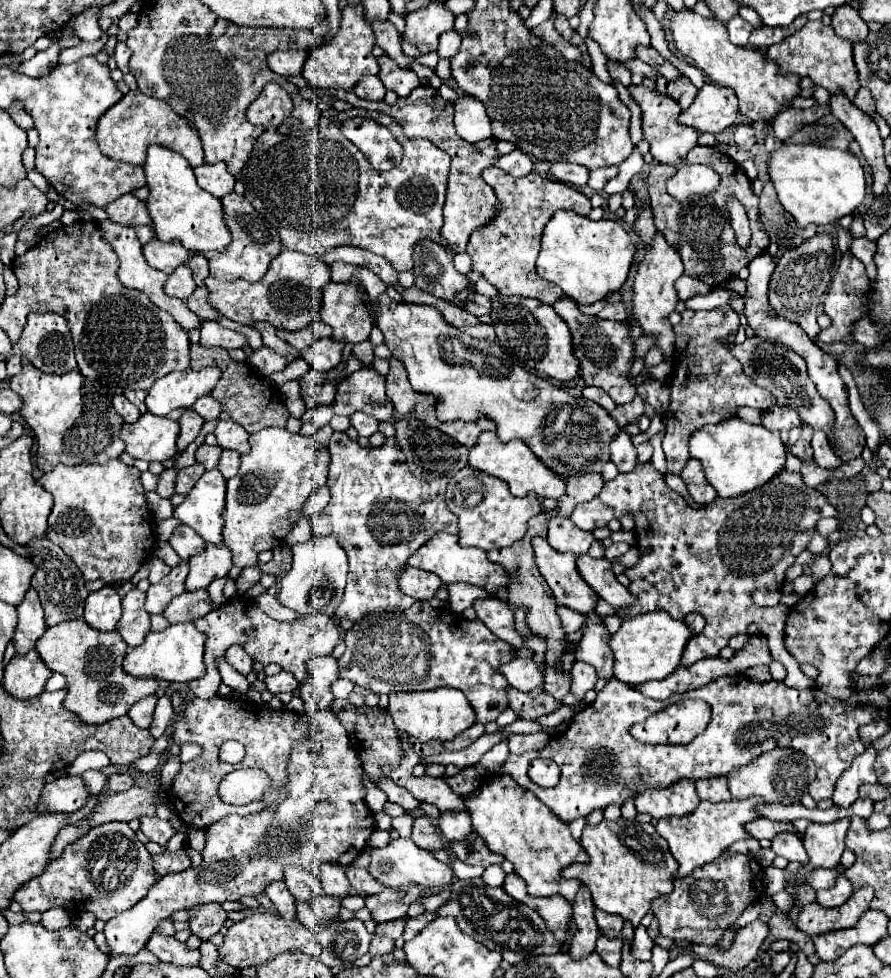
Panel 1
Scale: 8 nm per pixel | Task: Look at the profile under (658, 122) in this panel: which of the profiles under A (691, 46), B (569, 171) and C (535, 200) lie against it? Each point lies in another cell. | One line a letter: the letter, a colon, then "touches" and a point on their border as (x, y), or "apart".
A: apart
B: apart
C: apart

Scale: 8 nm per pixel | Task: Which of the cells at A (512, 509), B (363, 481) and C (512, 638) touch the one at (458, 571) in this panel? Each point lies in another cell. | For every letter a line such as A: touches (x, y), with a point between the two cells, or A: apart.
A: touches (469, 546)
B: touches (427, 540)
C: touches (497, 598)

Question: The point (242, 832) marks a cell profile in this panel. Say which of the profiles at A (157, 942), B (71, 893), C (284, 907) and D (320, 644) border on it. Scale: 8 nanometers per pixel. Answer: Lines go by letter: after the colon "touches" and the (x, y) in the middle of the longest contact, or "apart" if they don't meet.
A: touches (148, 939)
B: touches (135, 904)
C: touches (271, 882)
D: touches (307, 668)

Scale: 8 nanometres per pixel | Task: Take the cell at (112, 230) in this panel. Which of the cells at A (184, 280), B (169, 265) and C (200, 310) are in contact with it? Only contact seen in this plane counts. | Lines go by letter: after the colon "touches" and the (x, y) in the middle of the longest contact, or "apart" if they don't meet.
A: touches (168, 294)
B: touches (150, 264)
C: touches (192, 311)

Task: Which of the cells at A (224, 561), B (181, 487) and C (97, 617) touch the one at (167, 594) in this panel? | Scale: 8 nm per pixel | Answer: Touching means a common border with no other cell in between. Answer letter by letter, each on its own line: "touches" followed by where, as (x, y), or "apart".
A: touches (186, 575)
B: apart
C: apart

